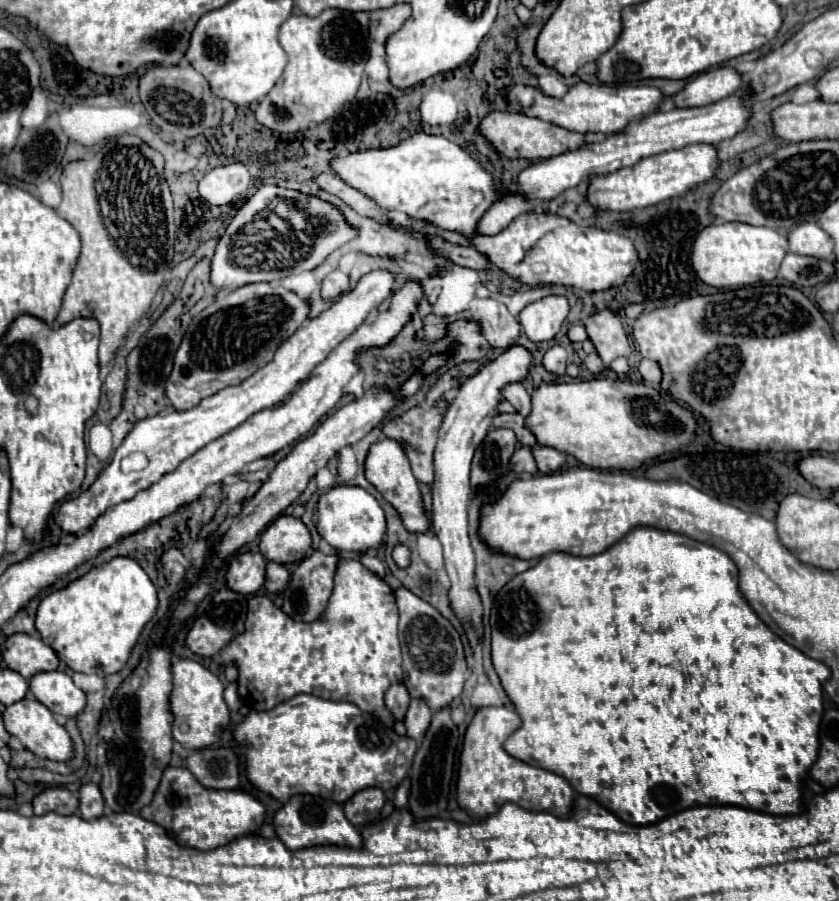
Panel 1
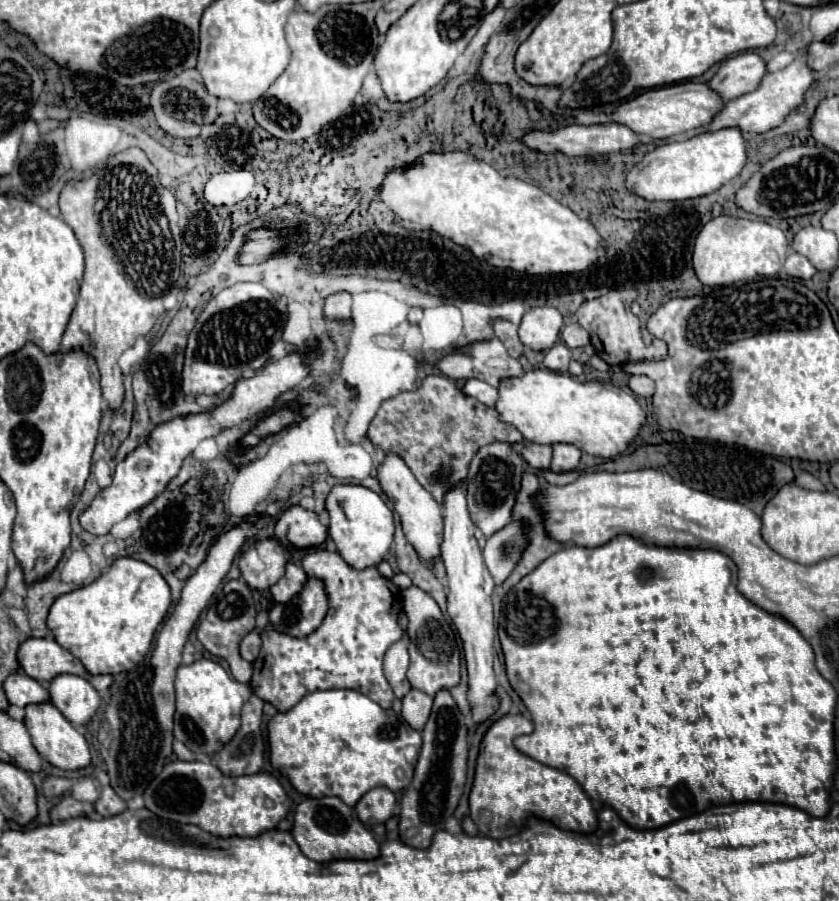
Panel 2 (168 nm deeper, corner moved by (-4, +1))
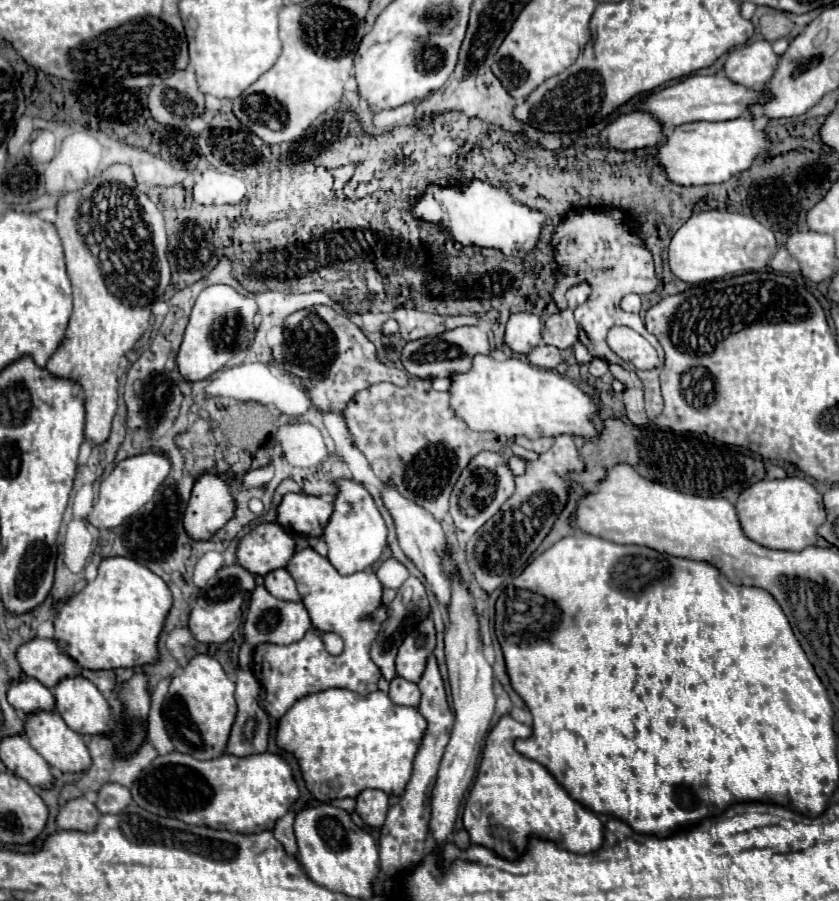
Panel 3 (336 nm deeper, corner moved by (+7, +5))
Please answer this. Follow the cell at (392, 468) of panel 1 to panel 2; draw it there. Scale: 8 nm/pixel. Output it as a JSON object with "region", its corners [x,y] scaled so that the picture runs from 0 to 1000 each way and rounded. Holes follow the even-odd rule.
{"region":[[[461,502],[459,511],[452,515],[449,519],[449,531],[454,535],[456,546],[464,550],[464,555],[468,557],[471,568],[478,575],[480,582],[480,590],[485,595],[485,599],[492,604],[492,608],[497,610],[499,619],[511,626],[511,622],[516,617],[523,615],[523,604],[528,599],[528,575],[526,575],[526,559],[521,559],[521,555],[495,533],[495,528],[490,526],[487,517],[483,515],[483,511],[471,504],[471,502]]]}

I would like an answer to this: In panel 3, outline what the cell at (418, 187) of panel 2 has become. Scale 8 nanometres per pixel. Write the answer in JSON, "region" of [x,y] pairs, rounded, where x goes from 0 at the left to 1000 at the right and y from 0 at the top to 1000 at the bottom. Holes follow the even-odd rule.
{"region":[[[563,200],[558,204],[544,204],[534,209],[510,206],[508,215],[493,226],[493,240],[522,249],[553,273],[565,271],[572,275],[594,275],[603,284],[620,286],[634,280],[648,249],[646,235],[636,235],[629,229],[613,224],[601,209],[591,209],[574,200]]]}

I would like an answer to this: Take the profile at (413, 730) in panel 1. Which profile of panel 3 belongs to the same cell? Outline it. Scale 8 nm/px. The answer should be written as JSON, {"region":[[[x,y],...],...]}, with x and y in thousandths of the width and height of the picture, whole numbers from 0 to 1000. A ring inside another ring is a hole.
{"region":[[[477,750],[465,755],[465,766],[462,772],[470,781],[482,781],[482,784],[498,784],[501,779],[501,766],[493,757],[486,757]]]}

